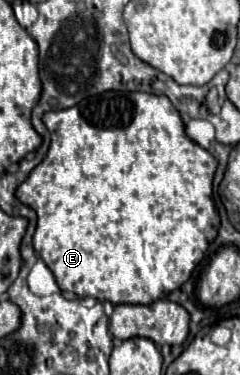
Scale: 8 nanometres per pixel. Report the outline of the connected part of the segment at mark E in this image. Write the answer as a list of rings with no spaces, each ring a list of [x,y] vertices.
[[[107,91],[95,97],[85,99],[83,103],[61,109],[61,111],[49,111],[43,115],[43,123],[51,131],[51,147],[47,157],[29,173],[29,177],[19,185],[17,197],[33,207],[37,211],[37,231],[33,235],[33,247],[39,253],[39,257],[45,261],[45,265],[53,271],[61,291],[77,293],[79,297],[93,297],[97,301],[111,301],[113,305],[119,303],[139,303],[149,305],[151,301],[157,301],[161,295],[167,295],[175,289],[179,289],[193,273],[197,263],[203,259],[209,243],[217,237],[219,231],[219,215],[215,211],[213,203],[213,175],[217,169],[215,157],[199,147],[197,143],[191,143],[187,139],[187,133],[183,131],[183,119],[179,111],[173,107],[173,103],[165,95],[153,95],[143,91]]]

